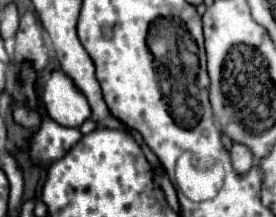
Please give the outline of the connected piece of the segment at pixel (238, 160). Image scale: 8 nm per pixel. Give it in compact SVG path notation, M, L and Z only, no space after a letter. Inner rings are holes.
M232 145L230 157L232 157L232 167L234 167L234 171L238 175L244 175L244 173L248 173L254 167L254 155L248 151L248 147Z

